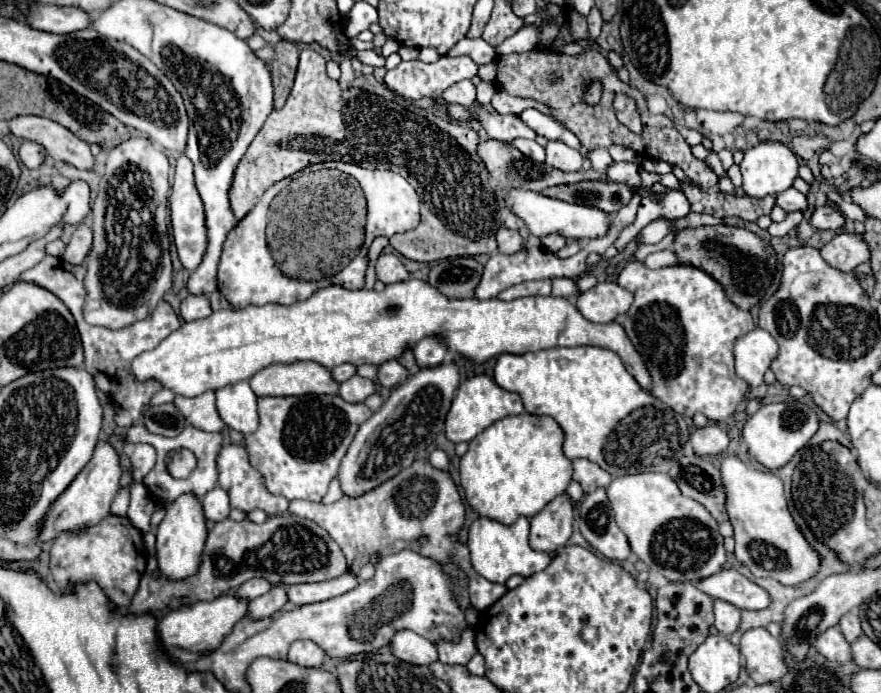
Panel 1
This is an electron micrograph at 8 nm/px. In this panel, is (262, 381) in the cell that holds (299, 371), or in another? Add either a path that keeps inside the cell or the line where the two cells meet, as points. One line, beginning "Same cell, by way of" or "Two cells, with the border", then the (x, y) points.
Same cell, by way of (280, 372)

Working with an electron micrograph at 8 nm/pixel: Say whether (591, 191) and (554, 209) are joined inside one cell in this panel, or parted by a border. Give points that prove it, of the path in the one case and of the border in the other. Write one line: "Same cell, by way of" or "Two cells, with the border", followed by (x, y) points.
Two cells, with the border (541, 193), (543, 196), (556, 198), (563, 202), (594, 206), (613, 216)

